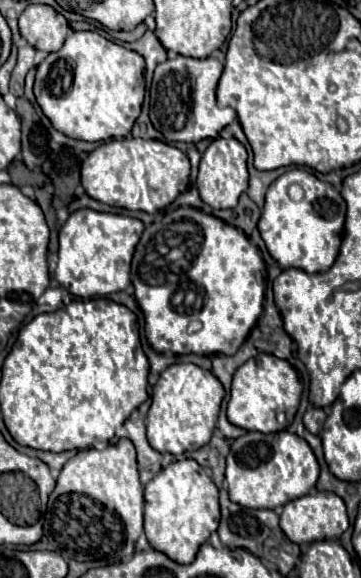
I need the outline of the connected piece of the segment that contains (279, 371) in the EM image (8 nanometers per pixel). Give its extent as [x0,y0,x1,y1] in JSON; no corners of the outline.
[227,354,301,432]

